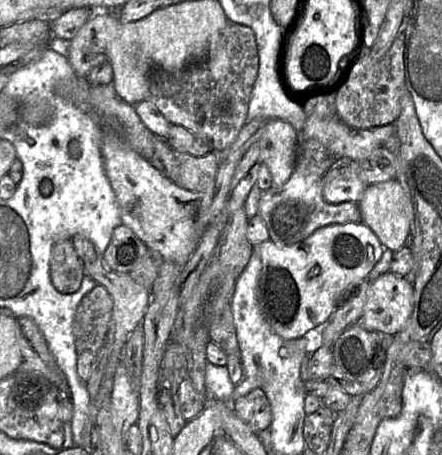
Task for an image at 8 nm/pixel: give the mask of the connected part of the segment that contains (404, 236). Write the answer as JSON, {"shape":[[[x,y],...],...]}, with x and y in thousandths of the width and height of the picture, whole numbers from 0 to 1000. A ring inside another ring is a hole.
{"shape":[[[898,396],[830,409],[810,455],[817,488],[846,510],[871,547],[896,554],[925,532],[939,455],[921,409],[912,409]]]}

